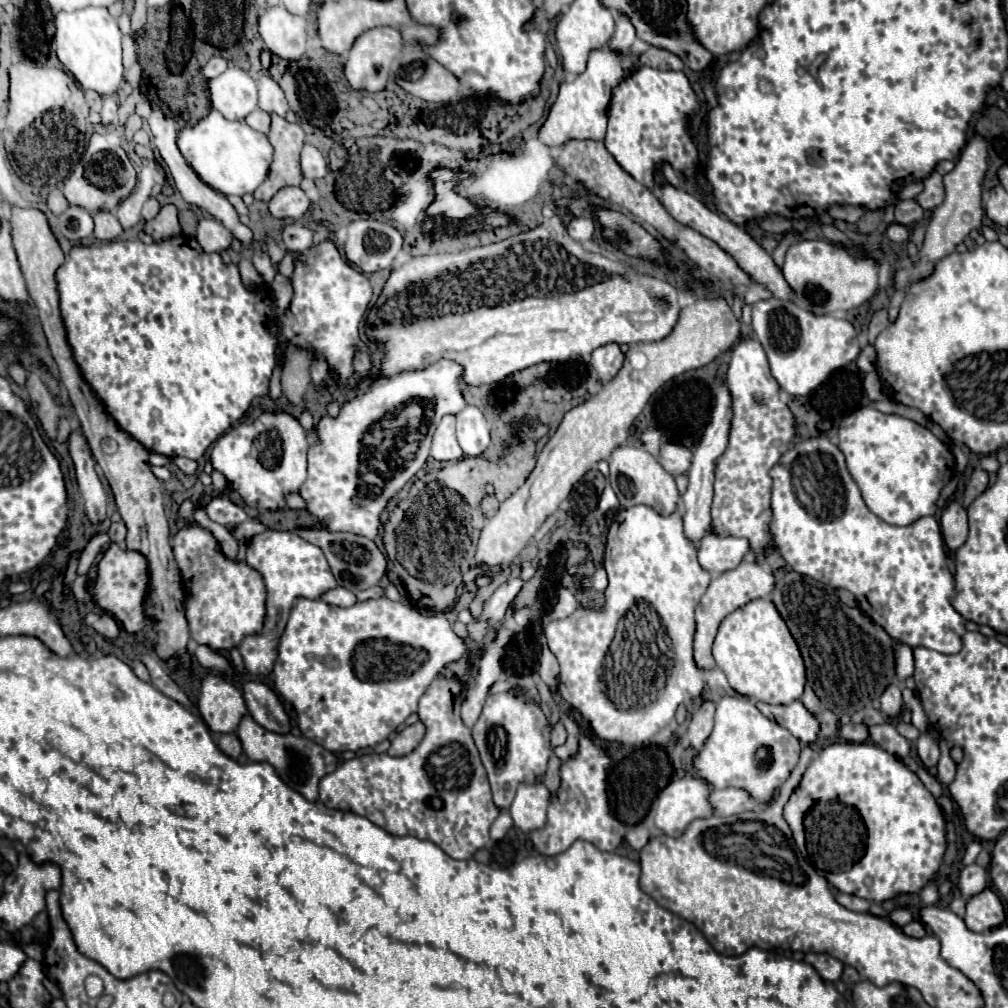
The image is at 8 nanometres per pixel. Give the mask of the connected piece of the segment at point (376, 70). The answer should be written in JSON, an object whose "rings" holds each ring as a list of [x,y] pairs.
{"rings":[[[376,27],[370,31],[364,31],[352,45],[350,57],[344,65],[344,73],[354,89],[366,89],[366,91],[382,91],[388,81],[388,71],[392,61],[402,51],[402,35],[396,27]]]}

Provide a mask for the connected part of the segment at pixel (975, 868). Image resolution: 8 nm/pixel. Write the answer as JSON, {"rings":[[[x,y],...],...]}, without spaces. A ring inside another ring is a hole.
{"rings":[[[974,863],[974,865],[968,865],[962,869],[960,879],[958,879],[958,887],[966,897],[980,893],[986,885],[988,885],[988,873],[984,867]]]}

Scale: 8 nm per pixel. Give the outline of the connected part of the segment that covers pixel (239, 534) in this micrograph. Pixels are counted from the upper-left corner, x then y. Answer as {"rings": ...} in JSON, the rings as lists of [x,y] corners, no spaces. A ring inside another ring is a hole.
{"rings":[[[246,519],[244,523],[240,523],[238,527],[236,527],[236,531],[234,531],[234,537],[236,539],[250,539],[250,537],[254,537],[254,535],[258,535],[258,533],[264,533],[268,527],[264,525],[264,523],[260,523],[260,521],[256,521],[256,519]]]}

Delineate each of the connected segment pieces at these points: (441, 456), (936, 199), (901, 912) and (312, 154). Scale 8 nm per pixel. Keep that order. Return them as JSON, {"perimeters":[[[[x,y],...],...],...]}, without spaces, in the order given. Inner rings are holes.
{"perimeters":[[[[446,415],[436,427],[430,455],[438,461],[456,461],[464,455],[454,435],[454,415]]],[[[934,171],[928,179],[924,179],[924,191],[916,197],[916,201],[924,209],[936,209],[944,201],[944,183],[938,171]]],[[[894,909],[894,911],[890,913],[890,921],[892,921],[894,925],[898,925],[898,927],[908,925],[912,919],[914,919],[914,917],[912,917],[912,913],[910,913],[908,909]]],[[[306,145],[302,149],[302,173],[304,177],[310,177],[310,179],[326,175],[326,161],[322,153],[312,145]]]]}

